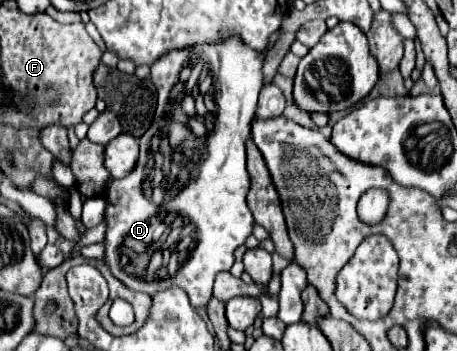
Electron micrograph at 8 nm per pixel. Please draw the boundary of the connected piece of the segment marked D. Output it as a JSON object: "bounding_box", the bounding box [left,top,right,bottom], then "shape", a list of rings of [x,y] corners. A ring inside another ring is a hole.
{"bounding_box":[106,37,264,307],"shape":[[[232,37],[232,39],[228,39],[220,45],[216,43],[216,45],[190,47],[190,49],[182,49],[182,51],[170,51],[168,55],[164,55],[162,59],[158,59],[152,65],[152,83],[156,85],[156,93],[158,93],[158,107],[156,107],[156,113],[154,113],[154,121],[138,141],[140,143],[140,157],[138,157],[136,167],[132,169],[132,173],[128,177],[114,179],[108,187],[108,193],[106,193],[106,221],[108,221],[106,263],[112,269],[112,273],[126,287],[152,295],[152,293],[158,293],[160,289],[176,285],[176,287],[184,289],[188,293],[188,299],[190,299],[192,307],[202,307],[202,305],[208,305],[208,301],[212,299],[214,277],[220,271],[230,271],[230,267],[234,263],[234,249],[244,243],[244,239],[252,233],[252,225],[254,225],[252,213],[246,207],[246,195],[248,195],[248,187],[250,187],[250,177],[248,177],[248,171],[246,171],[246,141],[250,139],[250,125],[252,125],[252,119],[254,119],[258,93],[262,89],[262,71],[260,71],[262,61],[264,61],[264,57],[258,51],[246,47],[242,41]],[[184,97],[196,99],[196,113],[194,115],[186,115],[184,111],[180,111],[180,101]]]}

